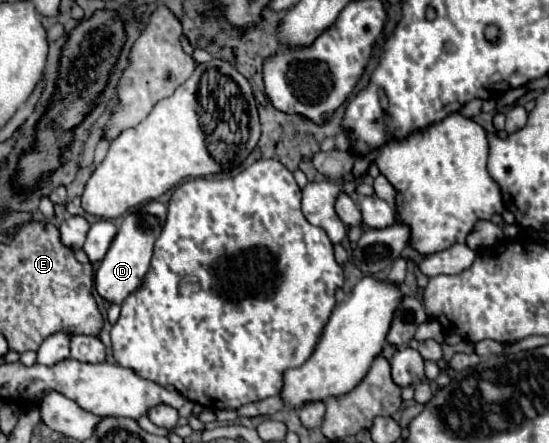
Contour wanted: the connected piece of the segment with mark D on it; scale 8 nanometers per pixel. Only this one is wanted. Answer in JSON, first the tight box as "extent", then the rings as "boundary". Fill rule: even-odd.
{"extent":[95,201,167,303],"boundary":[[[161,201],[145,203],[127,213],[105,259],[99,263],[99,269],[95,273],[95,289],[103,299],[107,299],[109,303],[123,303],[127,295],[139,289],[145,273],[149,271],[153,245],[163,229],[165,219],[167,219],[167,207]]]}

